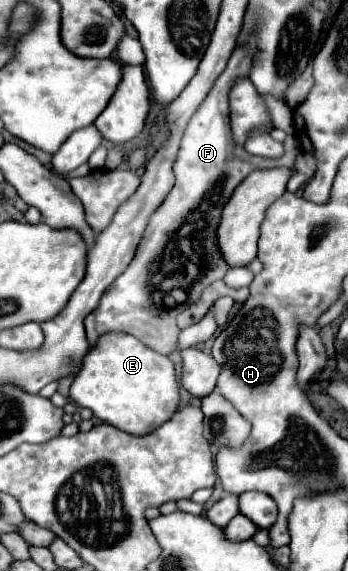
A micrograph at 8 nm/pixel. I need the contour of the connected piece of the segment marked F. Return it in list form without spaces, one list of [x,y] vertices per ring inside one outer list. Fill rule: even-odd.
[[[253,45],[233,51],[225,71],[219,75],[213,89],[187,123],[177,159],[173,163],[175,185],[171,193],[165,197],[165,201],[157,207],[157,211],[149,217],[149,223],[129,267],[113,281],[113,285],[109,285],[99,305],[85,317],[89,343],[95,343],[97,337],[101,337],[107,331],[131,333],[133,319],[147,319],[141,323],[141,327],[139,323],[135,323],[137,339],[145,347],[161,355],[171,355],[173,351],[177,351],[177,315],[189,305],[191,299],[197,299],[209,283],[213,283],[215,279],[223,279],[225,271],[229,269],[229,265],[223,261],[217,249],[215,239],[215,229],[223,205],[231,197],[233,189],[241,183],[241,179],[245,179],[251,171],[293,165],[299,153],[299,141],[293,135],[285,139],[285,157],[277,161],[253,157],[243,147],[233,143],[229,127],[227,93],[237,77],[249,75],[251,55]],[[235,153],[239,153],[239,157],[235,157]],[[173,241],[177,241],[177,253],[163,253],[167,243]],[[173,289],[177,289],[177,301],[171,295]]]

